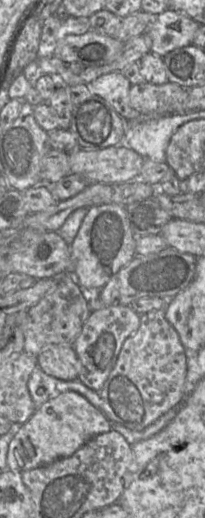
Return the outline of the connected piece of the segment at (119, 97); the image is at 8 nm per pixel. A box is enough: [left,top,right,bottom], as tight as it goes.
[90,72,137,120]

